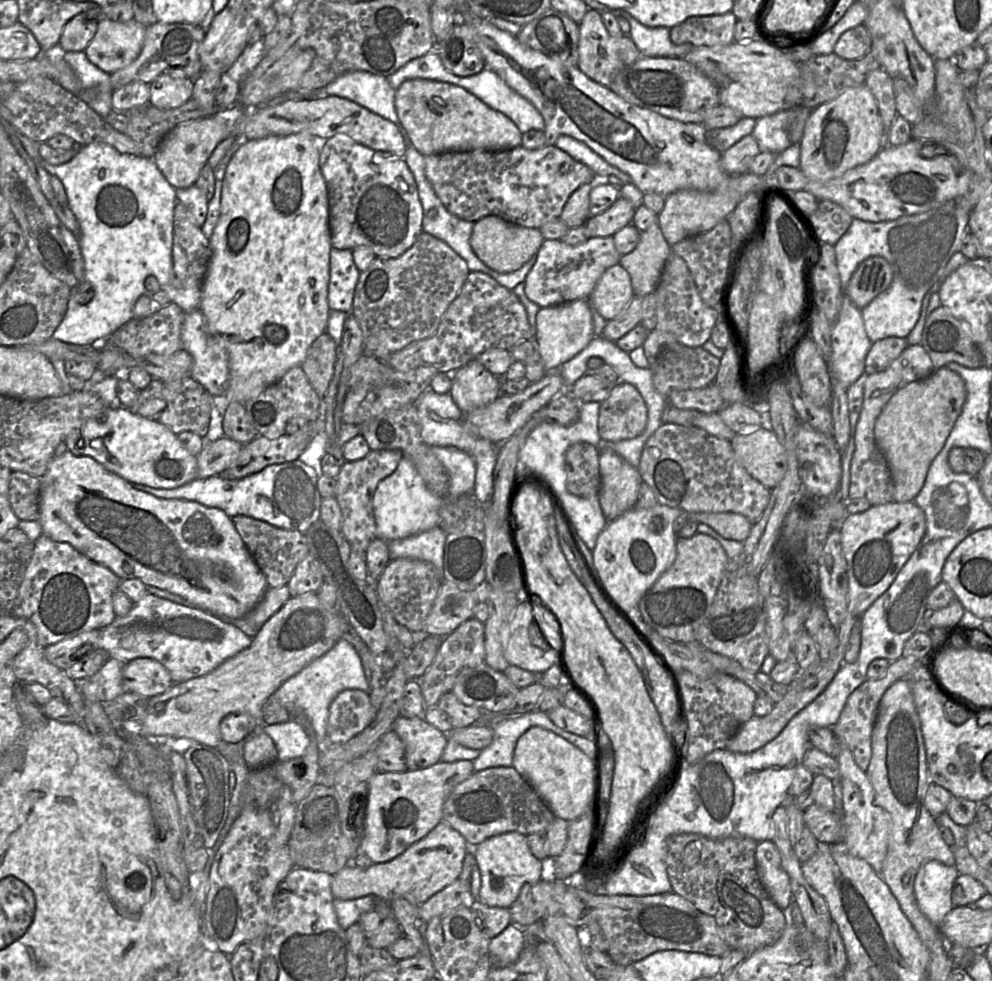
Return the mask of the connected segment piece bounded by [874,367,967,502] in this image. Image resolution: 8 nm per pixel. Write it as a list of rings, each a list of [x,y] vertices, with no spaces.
[[[942,367],[927,378],[900,388],[877,418],[875,441],[883,453],[893,480],[893,501],[911,502],[922,489],[929,467],[942,450],[967,398],[963,378]]]

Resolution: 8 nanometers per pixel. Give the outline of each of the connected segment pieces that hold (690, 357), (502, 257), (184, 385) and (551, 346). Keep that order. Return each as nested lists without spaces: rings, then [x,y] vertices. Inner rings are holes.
[[[678,342],[666,345],[650,367],[653,373],[653,384],[664,397],[672,391],[701,389],[714,382],[720,366],[716,358],[702,347],[688,347]]]
[[[487,215],[474,222],[469,242],[476,256],[487,267],[499,273],[509,273],[536,255],[543,236],[538,228],[510,223],[497,215]]]
[[[191,377],[163,383],[163,395],[166,407],[158,421],[176,435],[189,431],[205,438],[214,396]]]
[[[586,299],[540,307],[537,312],[534,341],[546,371],[560,368],[583,350],[594,337],[592,317]]]

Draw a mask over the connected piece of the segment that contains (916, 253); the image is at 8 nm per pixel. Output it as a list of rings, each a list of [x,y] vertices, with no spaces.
[[[952,199],[929,211],[902,216],[892,221],[867,222],[853,218],[848,230],[834,246],[841,287],[850,280],[858,265],[869,257],[884,258],[893,270],[890,286],[861,310],[864,328],[872,343],[887,337],[907,339],[920,317],[924,297],[942,276],[951,257],[959,252],[963,237],[968,231],[969,217],[970,211],[964,210]]]

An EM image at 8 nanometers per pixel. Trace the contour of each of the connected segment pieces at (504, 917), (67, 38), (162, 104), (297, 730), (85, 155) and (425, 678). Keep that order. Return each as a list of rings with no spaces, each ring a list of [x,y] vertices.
[[[478,899],[473,900],[471,911],[479,930],[492,939],[512,923],[509,908],[488,907]]]
[[[87,12],[74,16],[64,26],[55,51],[84,51],[96,34],[98,22],[93,14]]]
[[[159,75],[150,83],[150,104],[162,110],[177,108],[192,99],[193,87],[190,78]]]
[[[295,720],[264,726],[277,749],[277,762],[286,762],[304,755],[311,738]]]
[[[91,143],[88,145],[80,146],[76,155],[68,162],[53,165],[49,164],[46,161],[42,160],[42,166],[47,170],[50,175],[57,176],[63,183],[65,187],[65,191],[68,198],[68,206],[73,211],[79,222],[79,233],[78,240],[80,243],[81,253],[84,259],[85,266],[85,281],[91,283],[95,290],[94,298],[86,305],[79,304],[75,297],[72,295],[68,301],[67,312],[55,329],[52,338],[75,345],[82,346],[96,346],[98,343],[102,341],[106,341],[114,332],[116,332],[123,325],[128,323],[130,320],[134,318],[133,308],[136,301],[140,296],[147,294],[147,290],[144,285],[144,281],[147,276],[154,275],[164,290],[167,292],[171,302],[179,305],[183,311],[186,313],[192,312],[194,310],[200,309],[201,302],[201,290],[202,288],[192,288],[192,289],[182,289],[176,288],[172,284],[173,280],[173,259],[172,259],[172,248],[173,248],[173,237],[174,237],[174,211],[175,206],[178,202],[176,189],[167,181],[163,173],[159,170],[158,166],[154,162],[153,158],[141,156],[141,155],[132,155],[126,154],[118,151],[116,148],[104,144],[104,143]]]
[[[472,617],[447,635],[437,654],[423,676],[419,679],[425,709],[435,707],[440,697],[451,691],[455,680],[464,668],[473,668],[485,663],[485,623]]]

